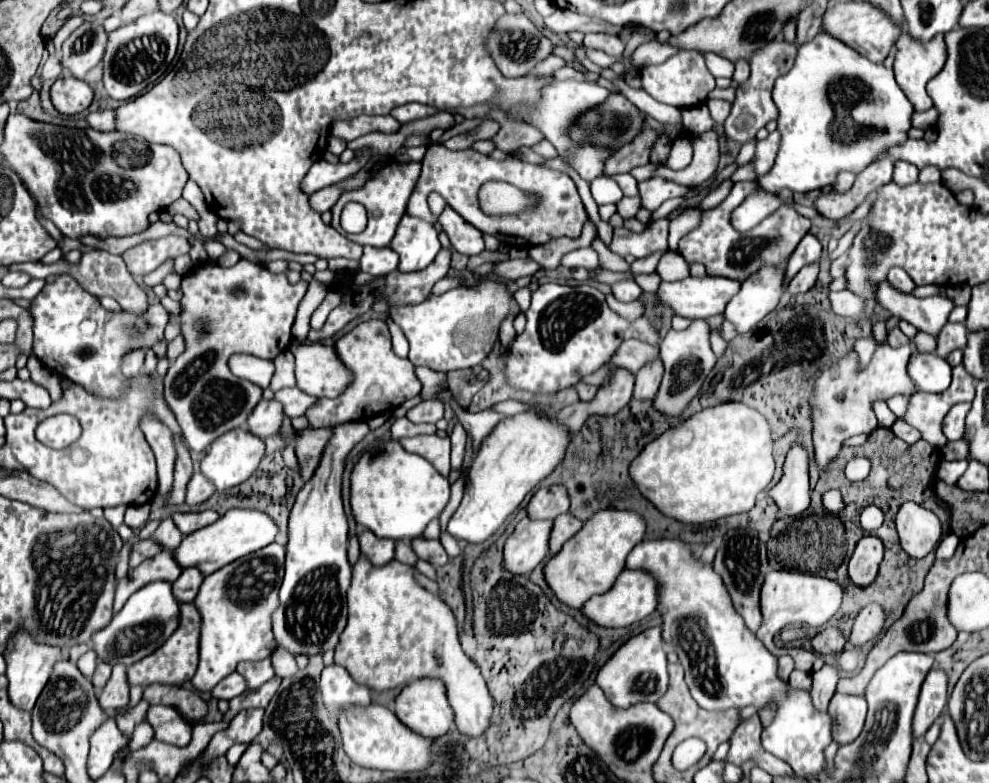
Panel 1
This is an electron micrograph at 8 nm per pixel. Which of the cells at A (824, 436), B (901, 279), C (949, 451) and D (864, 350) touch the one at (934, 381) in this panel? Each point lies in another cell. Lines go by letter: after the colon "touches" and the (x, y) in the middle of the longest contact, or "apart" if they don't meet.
A: touches (909, 374)
B: apart
C: apart
D: apart

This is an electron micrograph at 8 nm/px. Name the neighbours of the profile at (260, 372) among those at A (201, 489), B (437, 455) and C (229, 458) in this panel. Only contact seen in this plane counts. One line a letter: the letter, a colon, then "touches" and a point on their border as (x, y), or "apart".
A: apart
B: apart
C: apart

